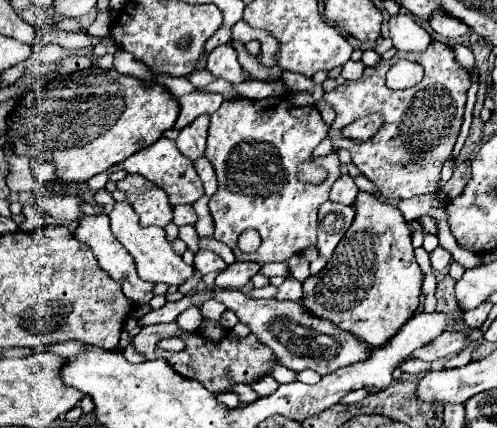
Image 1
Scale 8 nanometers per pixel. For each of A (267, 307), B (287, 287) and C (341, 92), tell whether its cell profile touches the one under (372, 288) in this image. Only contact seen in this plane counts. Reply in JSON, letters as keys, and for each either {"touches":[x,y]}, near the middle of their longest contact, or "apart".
{"A":{"touches":[330,321]},"B":{"touches":[302,292]},"C":{"touches":[387,200]}}

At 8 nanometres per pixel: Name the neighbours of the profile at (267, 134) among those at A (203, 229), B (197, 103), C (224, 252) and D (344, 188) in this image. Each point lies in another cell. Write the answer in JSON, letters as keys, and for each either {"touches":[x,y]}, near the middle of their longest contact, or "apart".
{"A":{"touches":[212,218]},"B":{"touches":[218,108]},"C":{"touches":[228,247]},"D":{"touches":[332,186]}}

